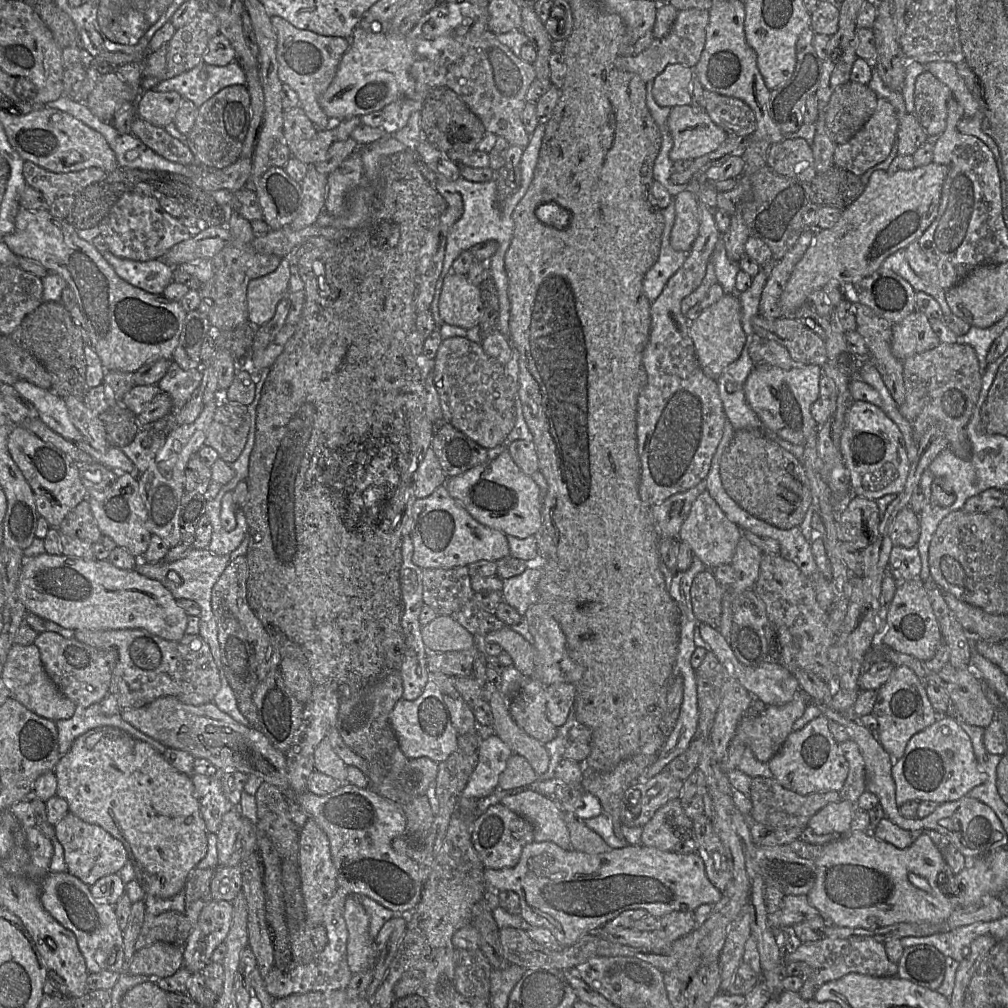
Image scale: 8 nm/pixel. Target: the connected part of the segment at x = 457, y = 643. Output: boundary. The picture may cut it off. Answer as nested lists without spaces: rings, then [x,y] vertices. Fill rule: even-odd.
[[[437,615],[422,627],[424,644],[430,652],[475,651],[478,639],[448,615]]]

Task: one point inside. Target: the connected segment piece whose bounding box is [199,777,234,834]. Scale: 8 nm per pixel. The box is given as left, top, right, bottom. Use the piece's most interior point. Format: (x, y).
(214, 805)

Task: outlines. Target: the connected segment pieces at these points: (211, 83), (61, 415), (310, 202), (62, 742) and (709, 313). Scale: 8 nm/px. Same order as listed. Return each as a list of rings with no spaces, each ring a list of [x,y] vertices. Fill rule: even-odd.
[[[203,61],[191,70],[160,81],[155,88],[159,91],[175,91],[200,107],[221,89],[246,83],[246,72],[237,61],[225,66]]]
[[[19,379],[13,386],[22,397],[36,407],[39,418],[52,430],[73,442],[83,440],[83,435],[71,420],[63,397],[51,389],[41,388],[23,379]]]
[[[315,164],[307,166],[306,176],[300,183],[303,194],[302,208],[297,218],[290,224],[293,230],[300,230],[314,224],[325,211],[327,175],[317,171]]]
[[[100,703],[89,707],[78,705],[71,718],[54,722],[58,731],[59,748],[63,754],[69,750],[73,741],[79,736],[90,730],[105,726],[112,726],[127,732],[132,737],[148,743],[163,756],[167,751],[167,747],[162,745],[161,742],[154,740],[150,736],[134,728],[127,721],[124,721],[121,715],[105,715],[101,711]]]
[[[724,294],[715,304],[704,309],[700,316],[690,323],[689,333],[702,371],[716,381],[724,368],[740,357],[746,342],[746,334],[741,324],[741,304],[738,294]]]

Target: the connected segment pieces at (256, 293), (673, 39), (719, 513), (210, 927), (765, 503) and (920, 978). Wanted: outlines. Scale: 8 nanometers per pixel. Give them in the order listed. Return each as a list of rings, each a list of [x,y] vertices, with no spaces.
[[[282,257],[276,270],[251,280],[248,284],[248,320],[261,326],[273,318],[278,303],[289,297],[291,262]]]
[[[692,8],[678,11],[678,16],[663,38],[654,38],[651,45],[638,55],[619,56],[615,60],[617,69],[637,74],[643,81],[653,81],[671,64],[681,64],[694,69],[698,64],[706,42],[706,29],[709,23],[709,11]]]
[[[707,490],[694,501],[690,513],[680,529],[678,539],[687,543],[709,570],[720,565],[731,564],[736,546],[744,532],[731,522]]]
[[[212,900],[200,912],[198,921],[183,945],[183,967],[191,973],[201,971],[212,960],[212,953],[224,943],[232,923],[229,901]]]
[[[736,430],[720,460],[720,478],[727,494],[744,510],[777,527],[800,526],[812,503],[811,487],[804,466],[798,458],[776,442],[763,436],[760,430]]]
[[[931,945],[905,948],[898,962],[898,977],[932,991],[940,987],[945,973],[945,956]]]

